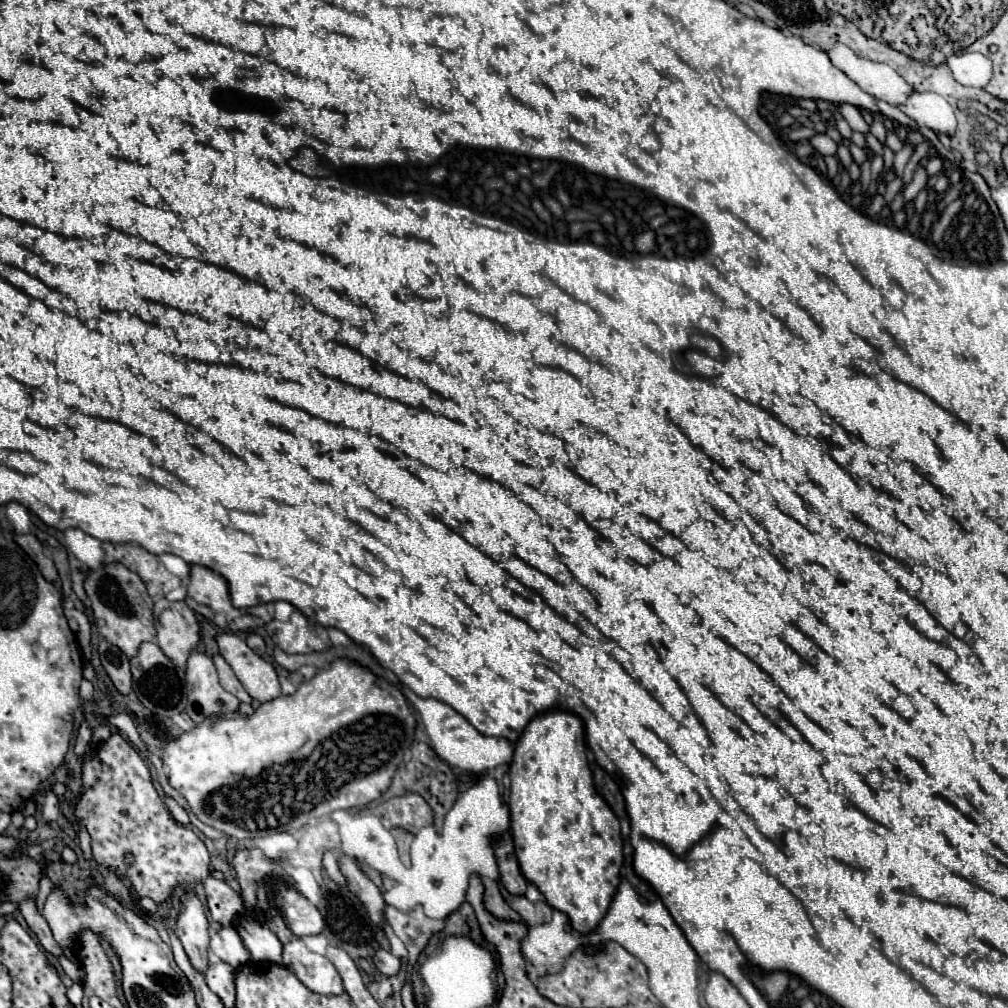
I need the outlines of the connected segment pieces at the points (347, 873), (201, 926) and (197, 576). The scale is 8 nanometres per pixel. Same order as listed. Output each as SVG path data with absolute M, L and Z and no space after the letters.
M339 854L337 862L339 862L339 868L347 880L349 892L355 894L365 904L365 908L369 910L369 916L375 924L383 924L385 922L385 916L383 916L385 900L381 896L381 890L369 880L369 876L361 870L361 866L353 858Z
M185 892L181 896L181 904L183 904L183 910L177 916L179 928L175 926L177 938L181 940L193 968L197 968L199 972L205 972L207 946L209 946L209 932L207 932L209 922L207 922L203 904L195 892Z
M191 566L191 576L189 576L189 584L187 584L187 606L193 608L195 612L199 612L201 616L205 616L207 620L211 620L213 624L217 624L223 630L251 630L251 628L259 628L267 622L273 620L273 604L261 604L255 608L247 608L247 610L237 610L231 604L231 596L229 596L229 584L227 580L213 572L211 568L205 566Z

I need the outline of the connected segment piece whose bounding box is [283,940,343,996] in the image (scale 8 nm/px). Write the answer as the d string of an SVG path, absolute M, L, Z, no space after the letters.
M299 940L285 944L283 964L311 990L317 994L341 994L343 984L333 964L315 952L309 952Z

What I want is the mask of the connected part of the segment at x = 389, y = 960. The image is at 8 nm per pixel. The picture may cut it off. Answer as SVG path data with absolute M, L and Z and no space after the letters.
M383 948L377 950L377 952L373 954L373 962L375 962L377 970L379 970L381 974L385 974L385 976L393 976L393 974L397 974L397 972L399 972L399 966L401 966L399 958L393 956L391 952L383 950Z

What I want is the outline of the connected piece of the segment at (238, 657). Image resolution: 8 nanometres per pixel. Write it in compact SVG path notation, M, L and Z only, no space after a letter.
M219 634L217 644L221 656L233 668L235 676L241 680L243 688L249 692L251 698L257 698L259 702L269 702L281 696L275 668L261 656L257 656L245 644L245 640L235 634Z

